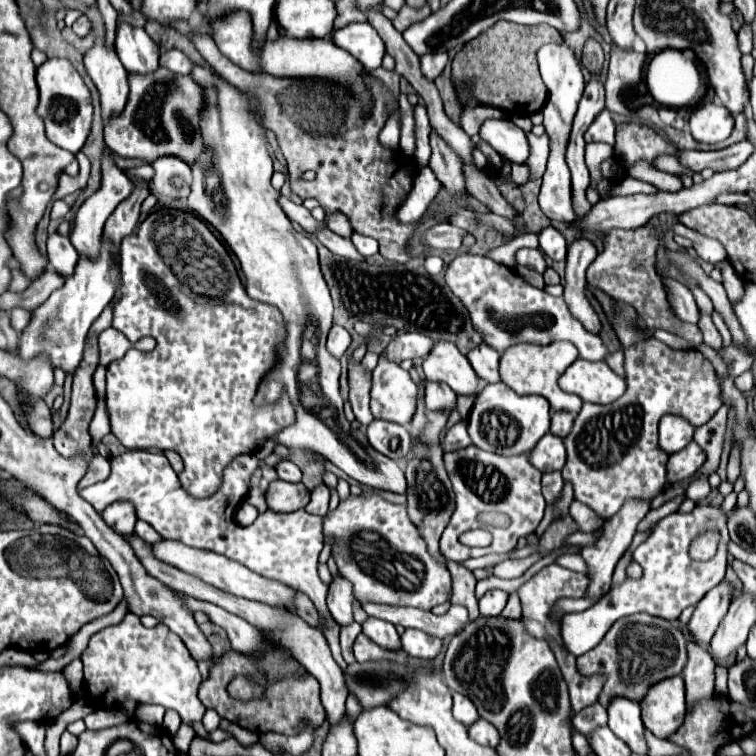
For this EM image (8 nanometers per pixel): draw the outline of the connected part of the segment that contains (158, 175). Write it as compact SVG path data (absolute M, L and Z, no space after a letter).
M175 156L159 158L155 164L153 176L153 190L151 194L157 198L187 198L191 190L191 168Z

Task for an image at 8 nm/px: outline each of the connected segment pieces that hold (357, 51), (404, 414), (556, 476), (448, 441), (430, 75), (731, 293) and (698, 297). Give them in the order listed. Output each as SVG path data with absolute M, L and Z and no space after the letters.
M355 22L347 24L333 32L331 40L335 46L347 50L351 56L355 56L367 72L381 66L381 58L385 54L385 44L379 38L377 30L369 22Z
M379 358L371 388L371 412L375 418L407 426L417 410L417 392L409 372Z
M549 472L549 474L543 474L543 496L547 502L555 502L561 494L561 488L563 488L563 478L561 478L561 472Z
M461 420L447 430L445 440L443 440L443 452L453 452L453 450L459 450L459 448L467 448L469 444L471 444L471 438L467 434L467 424Z
M437 52L437 54L425 54L421 58L421 72L425 74L427 80L435 80L441 70L445 68L445 62L447 62L447 54L445 52Z
M729 260L723 262L721 274L723 274L723 286L725 286L725 290L727 290L727 296L729 296L731 300L739 300L741 294L743 294L743 290L741 290L741 288L743 288L743 280L737 276L737 272L733 270L733 266L731 266Z
M698 286L693 287L691 292L695 298L699 310L704 314L709 314L711 316L714 311L714 306L710 298Z

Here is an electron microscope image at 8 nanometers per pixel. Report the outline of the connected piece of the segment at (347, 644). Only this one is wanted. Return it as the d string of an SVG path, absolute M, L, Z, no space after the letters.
M353 622L353 624L345 626L345 628L341 628L341 650L343 650L343 658L345 658L347 664L357 662L357 660L353 658L351 646L353 646L353 642L355 642L355 638L357 638L359 632L361 632L361 624L357 624L357 622Z

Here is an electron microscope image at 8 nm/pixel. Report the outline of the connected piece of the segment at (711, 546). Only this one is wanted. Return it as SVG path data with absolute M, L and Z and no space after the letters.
M705 532L703 536L695 538L693 546L689 548L691 558L695 558L695 560L709 560L715 554L715 550L717 550L717 538L719 538L717 532Z

